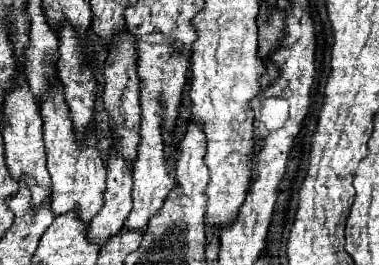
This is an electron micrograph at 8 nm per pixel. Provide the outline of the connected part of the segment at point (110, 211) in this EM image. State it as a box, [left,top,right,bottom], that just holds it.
[88,151,132,247]

